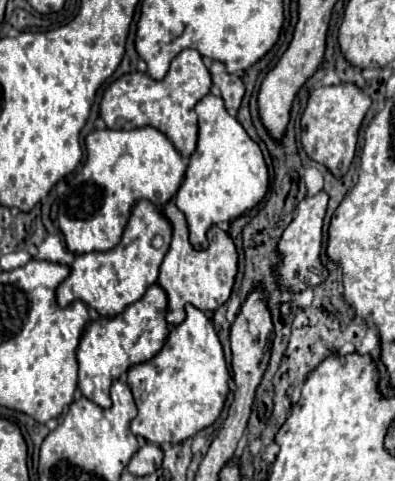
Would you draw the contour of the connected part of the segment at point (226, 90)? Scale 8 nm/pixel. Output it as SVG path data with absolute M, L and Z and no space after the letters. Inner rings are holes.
M213 62L211 78L213 78L213 84L221 90L221 96L225 100L227 112L231 116L237 116L237 110L239 110L243 94L245 94L243 80L237 74L227 74L225 66L221 62Z

